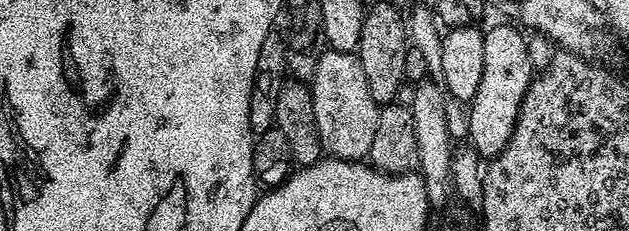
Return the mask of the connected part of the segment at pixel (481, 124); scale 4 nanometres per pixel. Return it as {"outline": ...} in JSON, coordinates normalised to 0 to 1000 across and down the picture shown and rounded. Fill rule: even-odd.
{"outline":[[[797,104],[792,121],[776,126],[771,139],[768,338],[744,472],[747,554],[742,602],[765,684],[790,675],[808,632],[822,541],[831,424],[851,342],[849,264],[841,238],[843,177],[827,139],[830,126],[822,121]]]}

